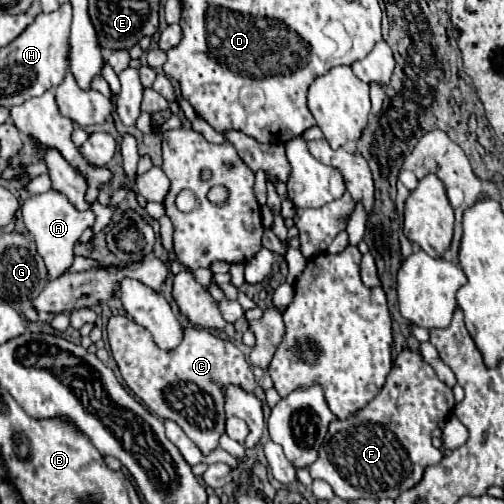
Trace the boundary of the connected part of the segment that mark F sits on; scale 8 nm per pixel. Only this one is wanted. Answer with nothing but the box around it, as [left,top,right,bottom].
[308,349,454,501]

